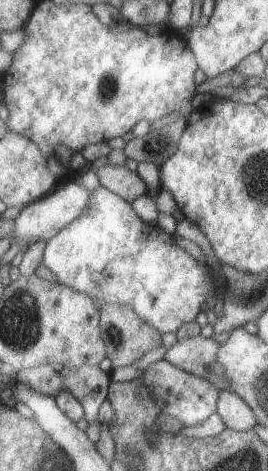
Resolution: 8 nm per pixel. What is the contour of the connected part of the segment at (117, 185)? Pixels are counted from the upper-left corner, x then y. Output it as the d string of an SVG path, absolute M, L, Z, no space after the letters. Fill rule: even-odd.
M109 164L96 173L102 185L119 194L126 202L133 203L148 192L146 183L138 176L137 172L132 172L126 165L113 166Z

